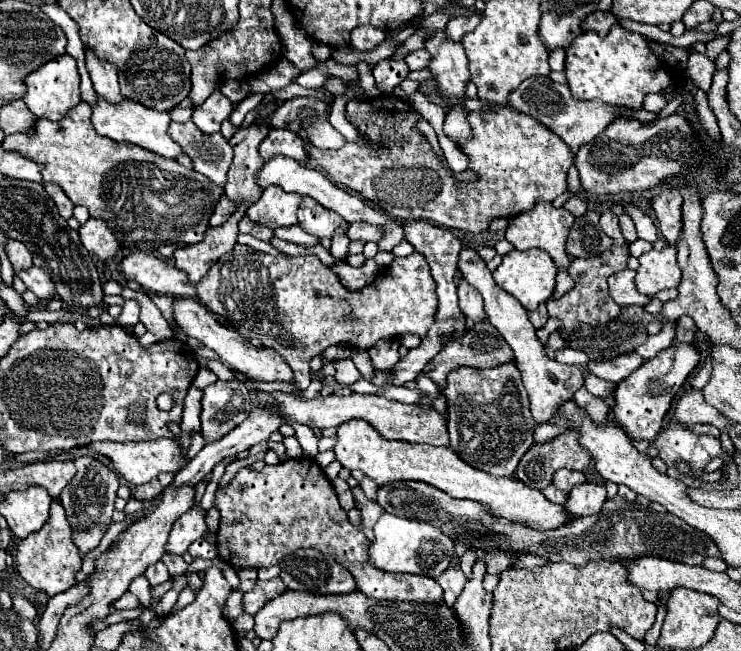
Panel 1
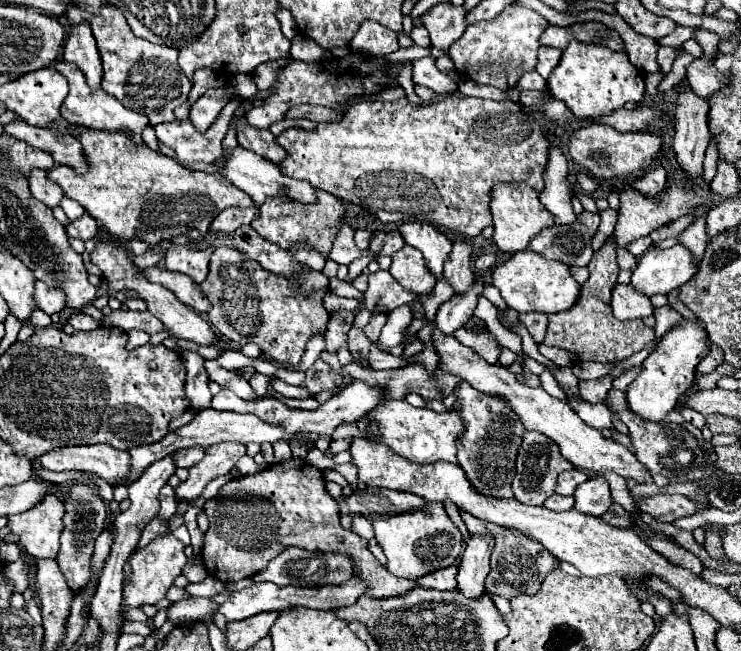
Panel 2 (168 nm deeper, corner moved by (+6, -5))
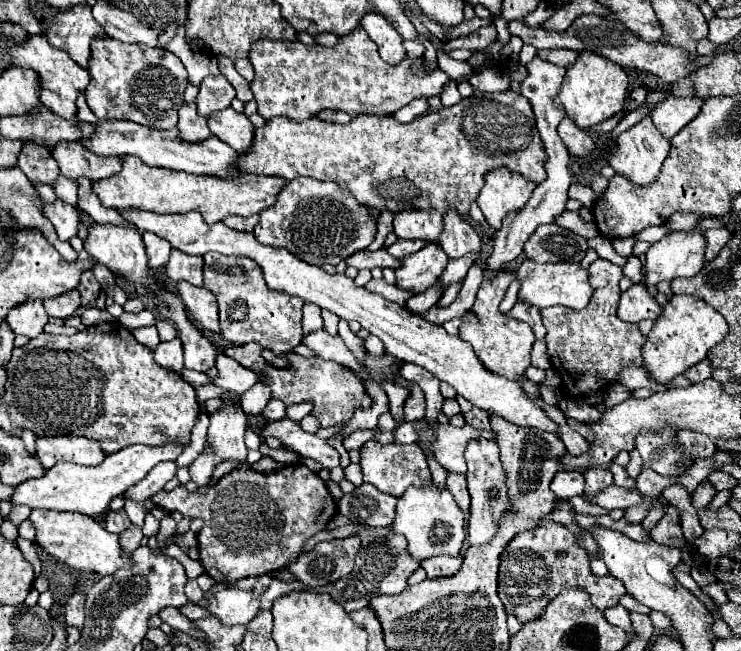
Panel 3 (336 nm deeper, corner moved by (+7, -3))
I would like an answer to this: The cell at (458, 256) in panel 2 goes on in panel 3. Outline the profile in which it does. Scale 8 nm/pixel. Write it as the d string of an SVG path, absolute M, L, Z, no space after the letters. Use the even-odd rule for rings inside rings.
M448 208L448 212L444 214L444 230L438 244L448 258L460 258L466 252L480 250L480 236L464 216Z

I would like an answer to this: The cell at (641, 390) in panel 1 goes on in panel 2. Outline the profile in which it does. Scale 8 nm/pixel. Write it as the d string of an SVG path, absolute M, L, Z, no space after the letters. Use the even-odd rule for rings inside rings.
M685 320L683 324L669 330L643 362L643 372L627 386L625 398L629 410L651 422L663 420L675 408L677 398L687 388L691 388L695 380L695 368L707 354L707 350L707 332L699 324Z

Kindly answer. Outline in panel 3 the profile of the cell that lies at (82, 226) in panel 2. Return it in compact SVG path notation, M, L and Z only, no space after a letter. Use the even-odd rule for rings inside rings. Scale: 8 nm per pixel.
M56 198L56 202L52 202L52 204L44 202L42 212L56 228L56 234L60 240L70 240L72 236L76 236L80 218L78 218L78 210L74 206Z

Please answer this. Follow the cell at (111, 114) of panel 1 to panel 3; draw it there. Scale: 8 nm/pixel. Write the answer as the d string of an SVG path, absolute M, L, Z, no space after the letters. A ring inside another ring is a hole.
M30 36L30 40L26 40L20 46L8 48L8 52L12 52L12 60L16 66L32 68L40 76L40 102L46 108L50 108L54 114L58 114L62 118L76 116L76 110L78 110L76 98L80 92L84 92L84 88L90 82L90 74L84 68L74 64L74 60L70 56L66 56L62 50L50 46L44 36Z

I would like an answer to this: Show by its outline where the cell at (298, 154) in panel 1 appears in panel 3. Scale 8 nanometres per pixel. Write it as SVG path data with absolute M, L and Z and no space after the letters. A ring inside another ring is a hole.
M232 108L212 112L212 116L208 116L208 128L216 138L236 148L236 152L248 152L252 146L254 140L252 122Z

